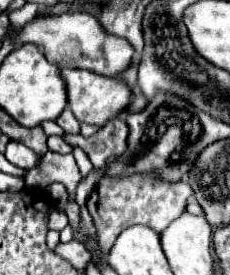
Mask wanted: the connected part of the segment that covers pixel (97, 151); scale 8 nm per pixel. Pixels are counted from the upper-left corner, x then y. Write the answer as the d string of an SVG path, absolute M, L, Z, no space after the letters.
M117 118L107 126L99 128L97 134L91 138L65 134L65 140L71 146L79 146L95 168L103 168L109 158L113 158L115 154L123 154L123 150L127 148L127 134L129 134L129 128L125 120Z

